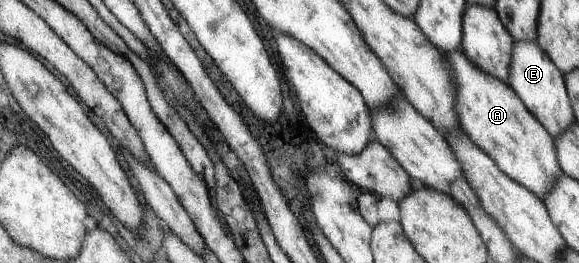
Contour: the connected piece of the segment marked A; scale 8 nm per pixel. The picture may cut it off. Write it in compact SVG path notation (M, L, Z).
M461 48L445 53L452 65L453 76L456 77L456 111L460 115L462 130L479 145L496 163L505 174L513 180L525 185L539 198L550 191L562 174L560 159L556 152L556 139L551 133L532 115L520 95L505 81L499 80L479 67L475 66Z

